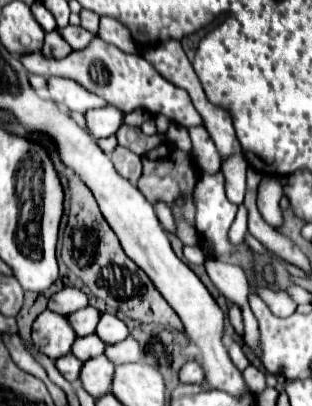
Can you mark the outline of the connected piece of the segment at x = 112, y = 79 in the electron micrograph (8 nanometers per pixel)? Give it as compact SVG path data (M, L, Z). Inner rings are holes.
M95 36L87 48L73 50L69 56L61 60L45 58L41 52L33 52L33 54L21 56L21 64L29 72L41 74L45 78L51 78L51 76L73 78L75 82L85 86L89 92L105 98L111 106L119 108L123 114L133 112L137 108L147 108L151 114L165 114L171 122L177 122L177 124L203 126L203 118L199 118L199 112L195 112L191 98L187 96L185 90L171 86L145 58L137 54L125 54L117 46L103 42L99 36Z

